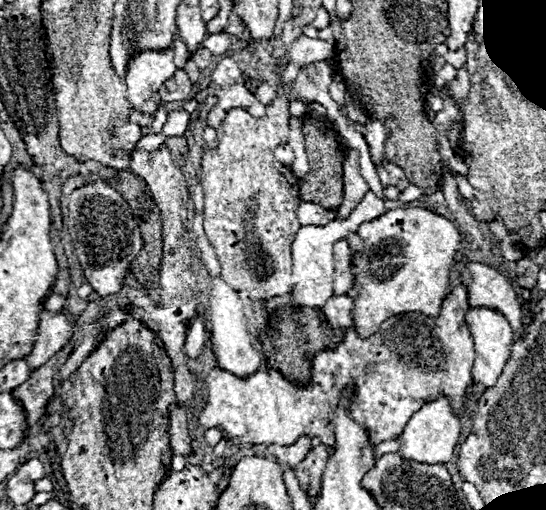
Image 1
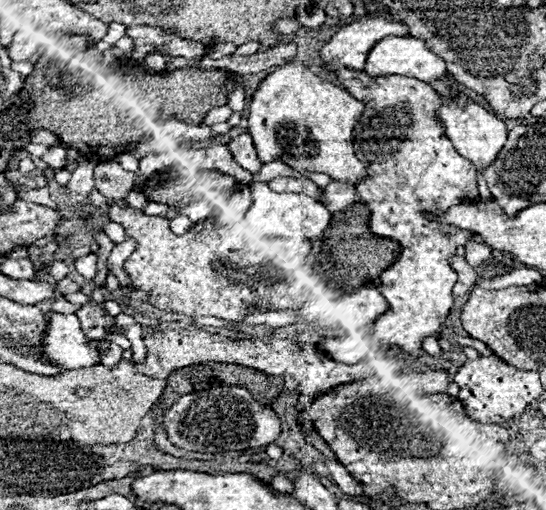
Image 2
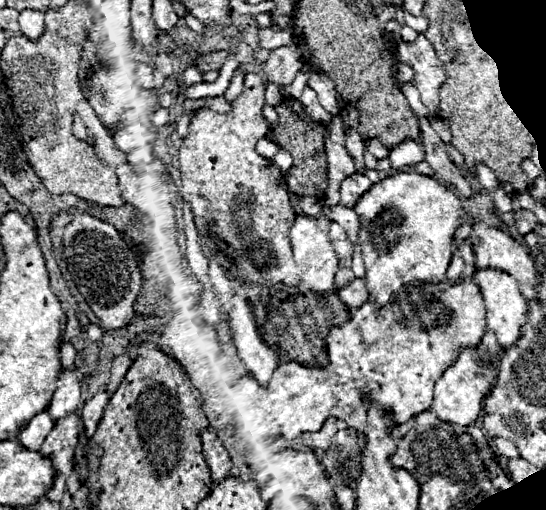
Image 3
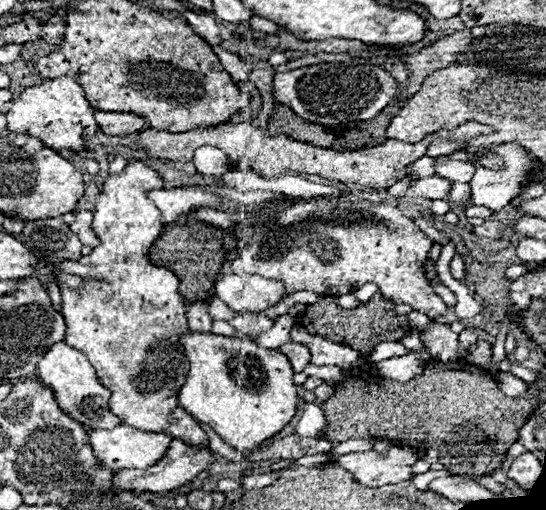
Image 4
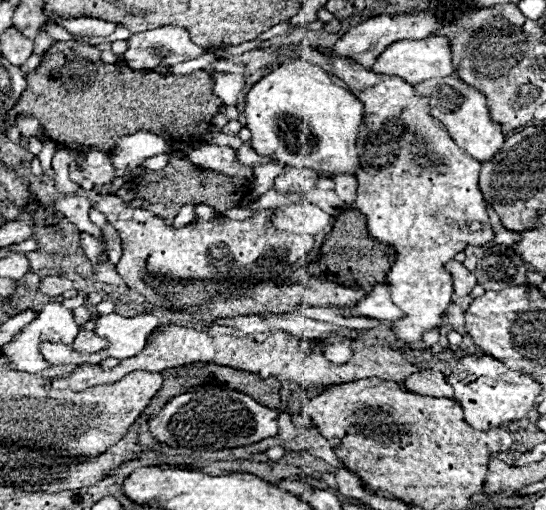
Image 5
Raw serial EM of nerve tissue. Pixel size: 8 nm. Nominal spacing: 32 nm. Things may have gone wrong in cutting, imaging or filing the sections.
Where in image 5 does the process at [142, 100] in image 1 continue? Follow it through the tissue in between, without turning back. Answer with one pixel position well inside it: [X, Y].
[56, 325]

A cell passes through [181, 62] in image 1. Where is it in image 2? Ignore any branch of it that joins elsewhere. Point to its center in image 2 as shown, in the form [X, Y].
[62, 306]

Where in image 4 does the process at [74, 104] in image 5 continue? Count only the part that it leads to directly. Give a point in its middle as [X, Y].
[454, 407]

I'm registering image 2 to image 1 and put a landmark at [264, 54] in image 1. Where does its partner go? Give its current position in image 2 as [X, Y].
[78, 225]

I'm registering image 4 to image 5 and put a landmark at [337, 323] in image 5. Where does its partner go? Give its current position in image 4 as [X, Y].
[210, 186]

